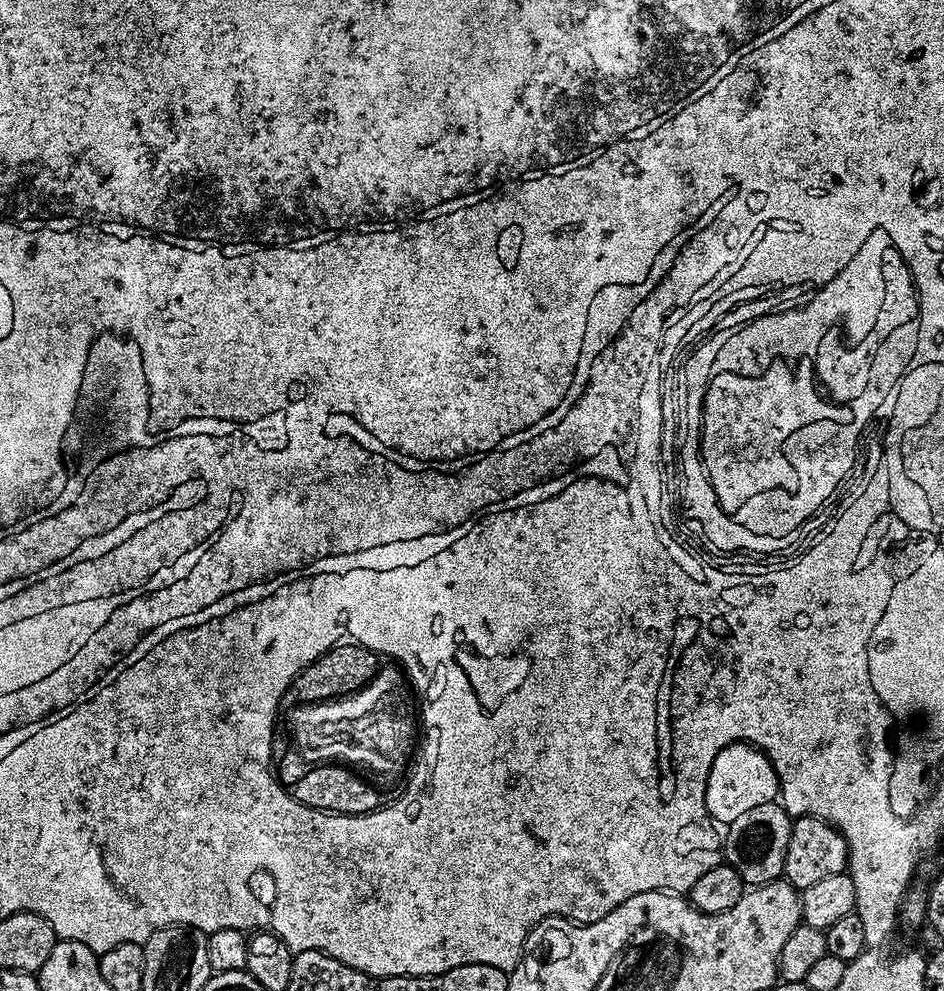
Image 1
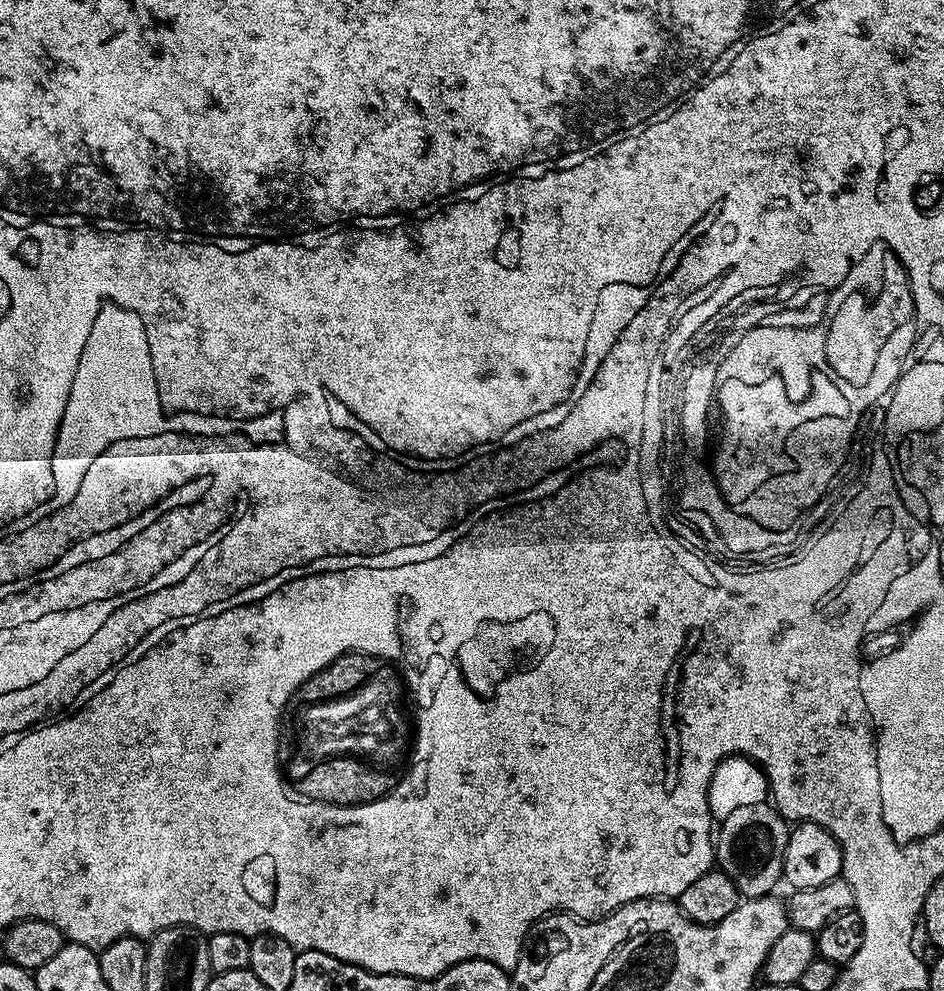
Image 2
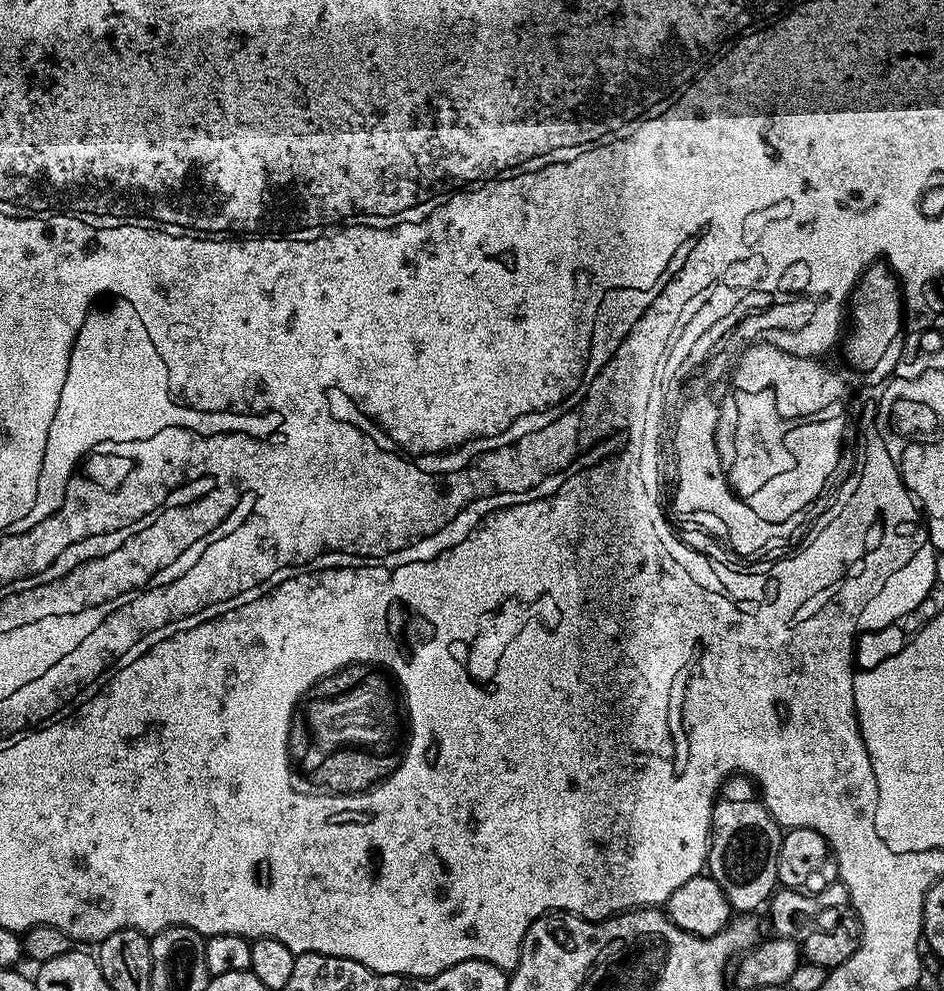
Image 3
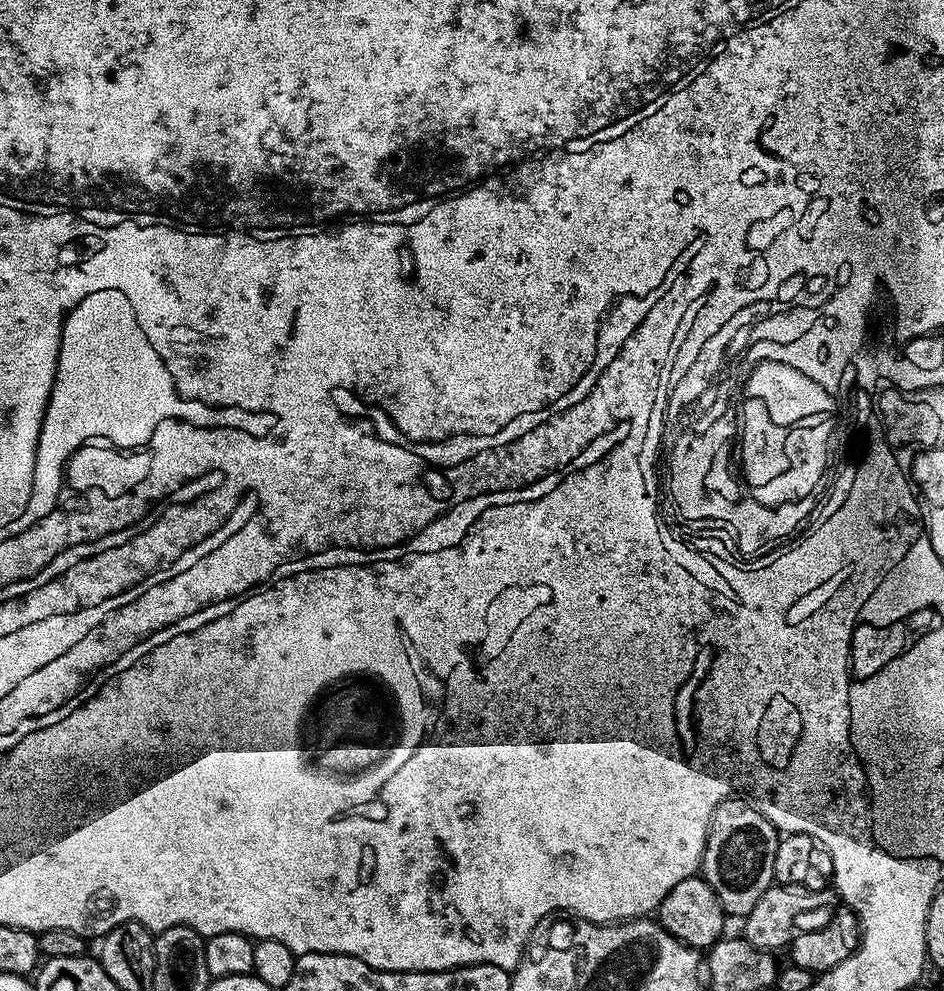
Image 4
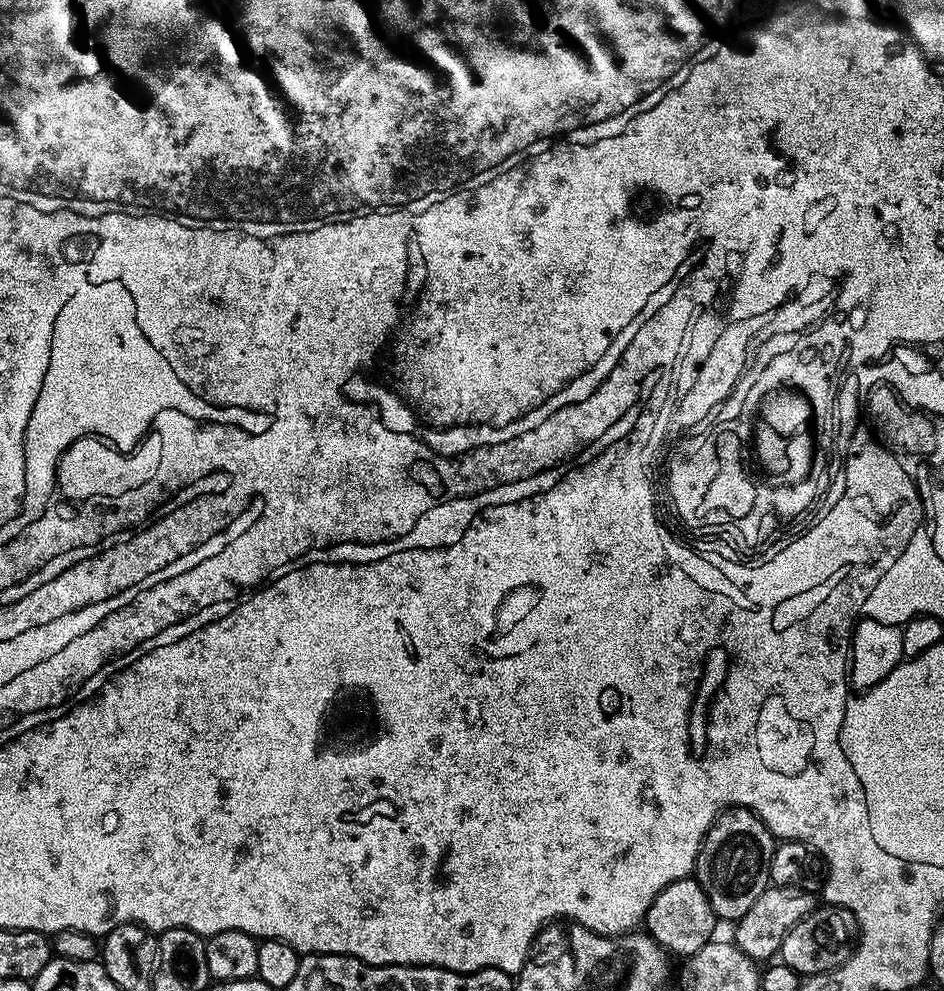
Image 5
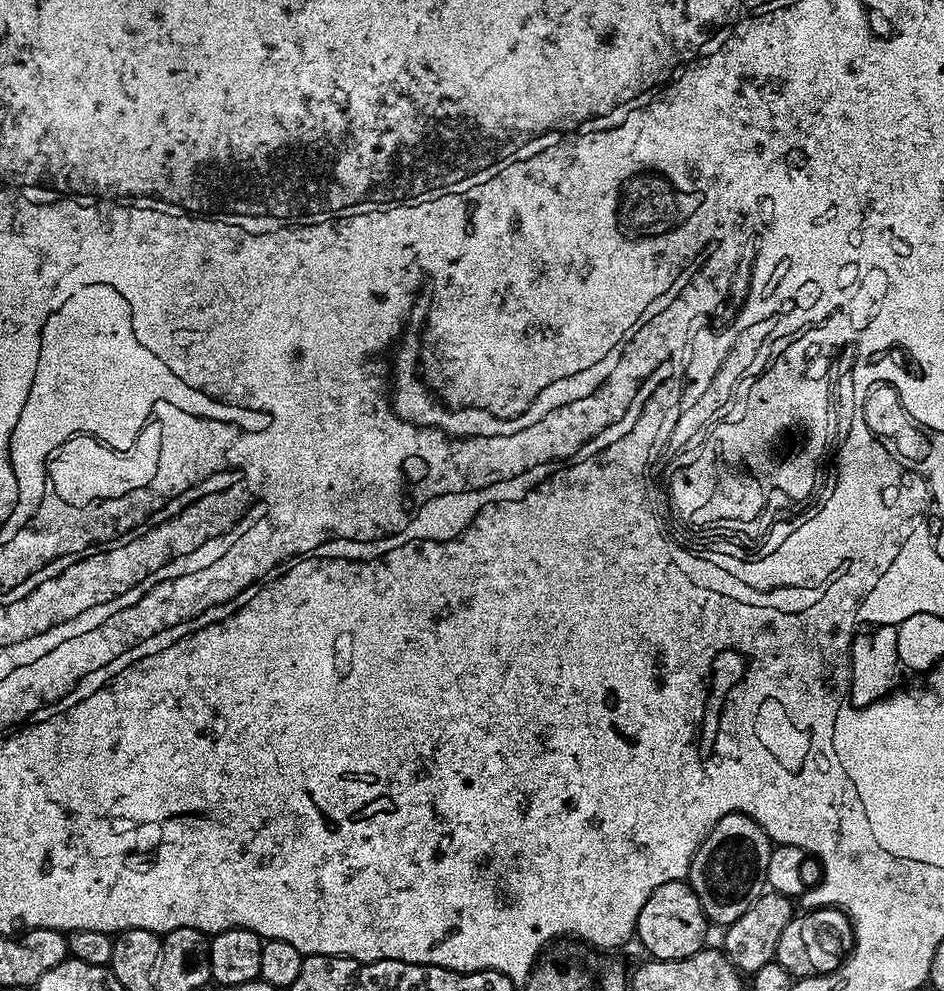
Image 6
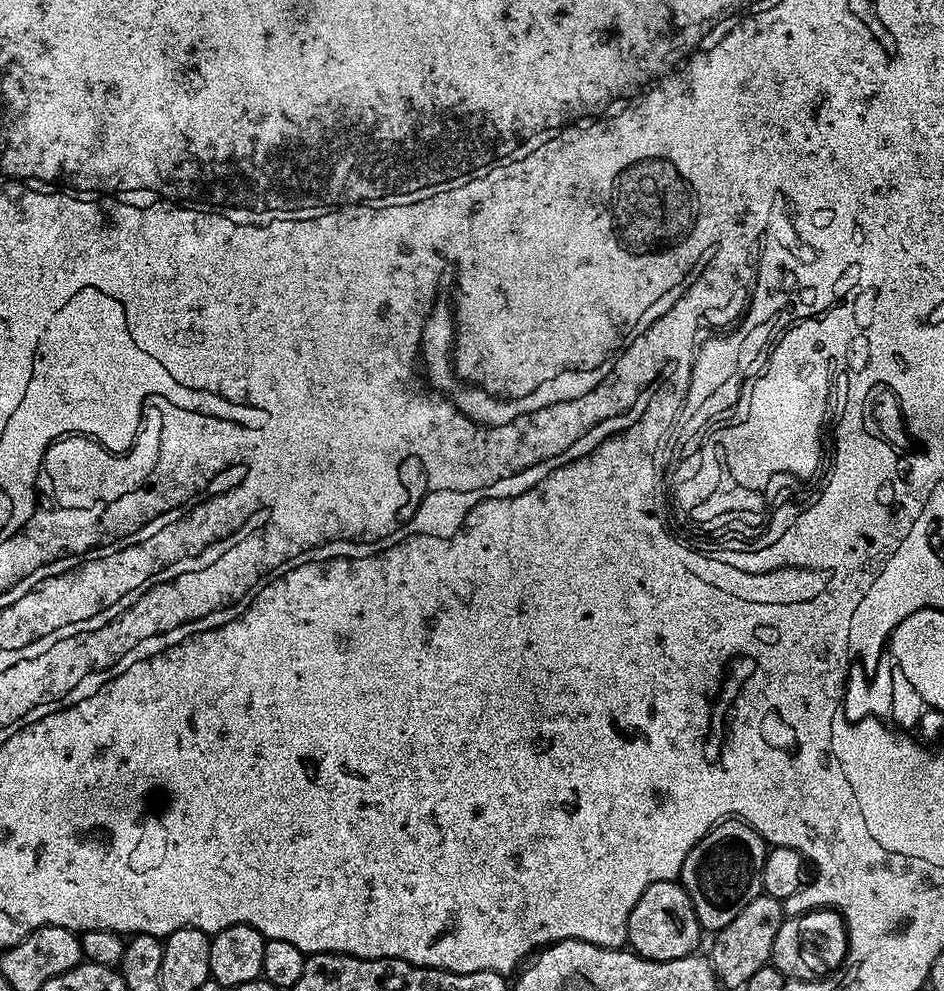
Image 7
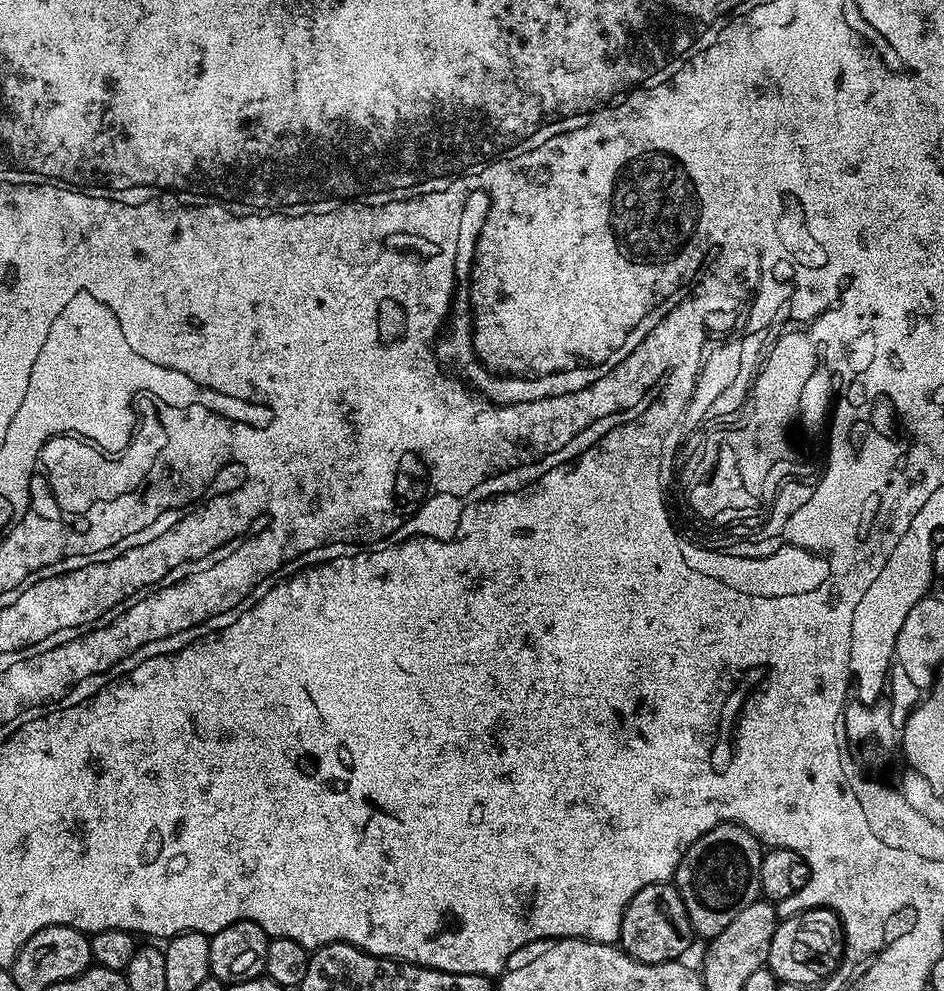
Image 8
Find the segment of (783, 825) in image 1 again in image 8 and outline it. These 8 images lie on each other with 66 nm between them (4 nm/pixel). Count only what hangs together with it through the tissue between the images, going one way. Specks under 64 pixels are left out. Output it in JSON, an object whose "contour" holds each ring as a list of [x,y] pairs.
{"contour":[[[719,824],[714,830],[699,836],[686,850],[682,862],[678,866],[674,877],[676,888],[680,892],[682,902],[686,906],[686,914],[692,923],[693,933],[697,937],[711,938],[722,934],[730,922],[746,906],[750,906],[760,896],[760,858],[762,845],[751,832],[745,830],[740,824]]]}

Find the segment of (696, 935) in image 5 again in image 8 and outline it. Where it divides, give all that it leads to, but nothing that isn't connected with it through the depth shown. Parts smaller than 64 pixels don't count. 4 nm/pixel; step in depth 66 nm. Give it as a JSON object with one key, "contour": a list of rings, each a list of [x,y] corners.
{"contour":[[[675,883],[642,886],[642,890],[634,894],[630,906],[626,906],[618,944],[630,958],[643,964],[680,960],[683,952],[691,946],[692,940],[694,941],[692,923],[686,914],[686,906]]]}

